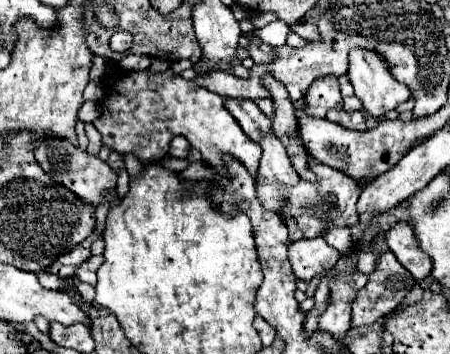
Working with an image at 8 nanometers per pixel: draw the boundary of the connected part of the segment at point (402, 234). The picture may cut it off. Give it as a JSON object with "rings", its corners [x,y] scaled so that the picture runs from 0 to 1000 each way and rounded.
{"rings":[[[884,624],[858,653],[858,686],[867,686],[867,709],[880,720],[880,732],[916,771],[924,794],[938,794],[960,766],[960,737],[947,715],[933,709],[924,692],[920,653],[902,624]]]}

